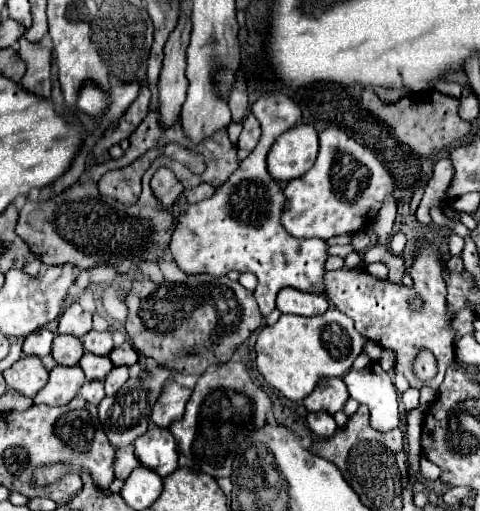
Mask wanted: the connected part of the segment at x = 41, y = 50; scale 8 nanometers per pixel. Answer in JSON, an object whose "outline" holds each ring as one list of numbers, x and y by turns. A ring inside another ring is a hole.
{"outline":[[20,37,18,55,26,63,26,75,20,85,36,97,50,99,50,49,42,43,30,43,26,37]]}

